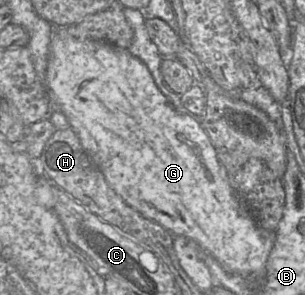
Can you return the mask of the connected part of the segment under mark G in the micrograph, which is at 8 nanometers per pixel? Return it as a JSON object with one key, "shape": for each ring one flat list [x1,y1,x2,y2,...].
{"shape":[[54,27,49,46,45,86,55,106,54,109,59,109,65,114,84,150,102,171,110,186,129,206,145,218,162,226,173,236,184,236,195,241,204,254,213,257,227,271,241,276,261,277,264,275,266,262,274,245,275,232,265,230,257,224,233,189,225,167,219,162,209,136,199,121,193,117,195,115,181,114,169,103,155,84,148,67,139,58,132,55,128,49,105,41,81,40,69,34,66,27]]}

